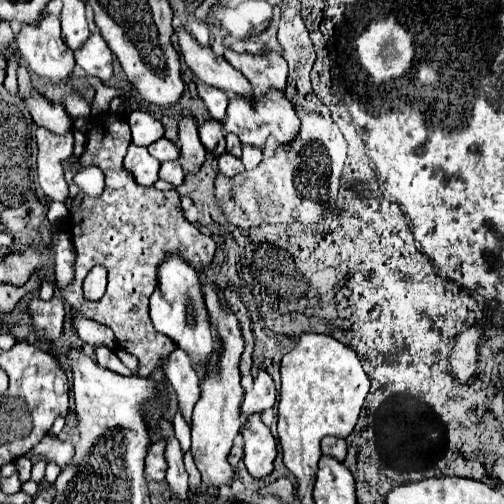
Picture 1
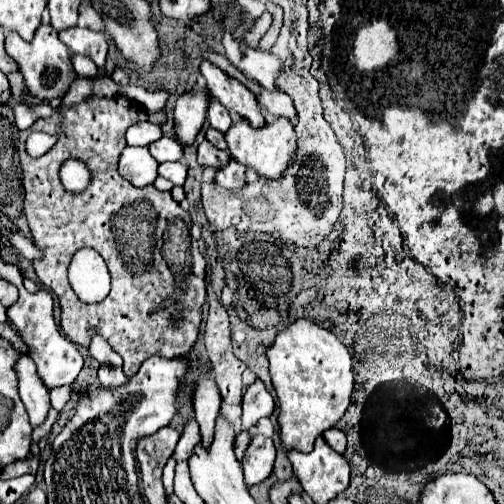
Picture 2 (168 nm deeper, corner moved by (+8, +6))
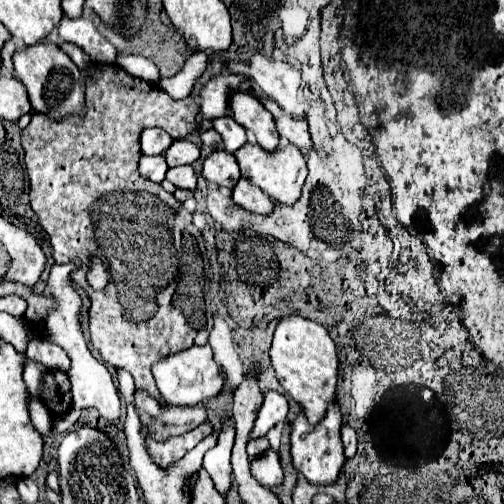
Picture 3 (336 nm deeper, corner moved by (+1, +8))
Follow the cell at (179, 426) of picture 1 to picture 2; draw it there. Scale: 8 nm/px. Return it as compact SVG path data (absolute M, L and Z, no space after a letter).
M170 456L168 464L164 466L164 488L166 488L166 496L172 492L172 480L174 480L174 466L176 466L176 460L174 456Z

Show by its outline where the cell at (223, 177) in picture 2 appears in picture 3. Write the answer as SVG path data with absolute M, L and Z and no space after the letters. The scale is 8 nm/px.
M241 178L237 182L237 186L233 188L233 202L237 206L241 206L243 210L253 212L253 214L261 214L261 216L273 212L273 202L245 178Z

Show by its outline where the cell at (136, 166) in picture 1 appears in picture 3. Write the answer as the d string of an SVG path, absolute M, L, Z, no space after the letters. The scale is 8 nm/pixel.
M141 156L141 160L139 160L139 172L157 184L161 184L165 180L167 168L169 166L165 162L165 156Z

